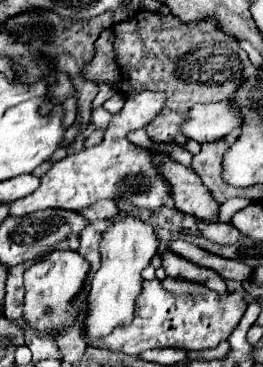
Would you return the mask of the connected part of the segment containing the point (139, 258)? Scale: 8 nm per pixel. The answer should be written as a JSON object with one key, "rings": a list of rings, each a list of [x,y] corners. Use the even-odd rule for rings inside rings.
{"rings":[[[126,215],[124,219],[114,217],[112,225],[102,233],[100,241],[100,259],[102,265],[92,277],[90,295],[88,295],[88,315],[86,315],[86,333],[90,339],[106,337],[114,327],[130,323],[134,317],[134,303],[142,287],[142,269],[158,251],[158,237],[154,227],[142,221],[136,215]]]}

